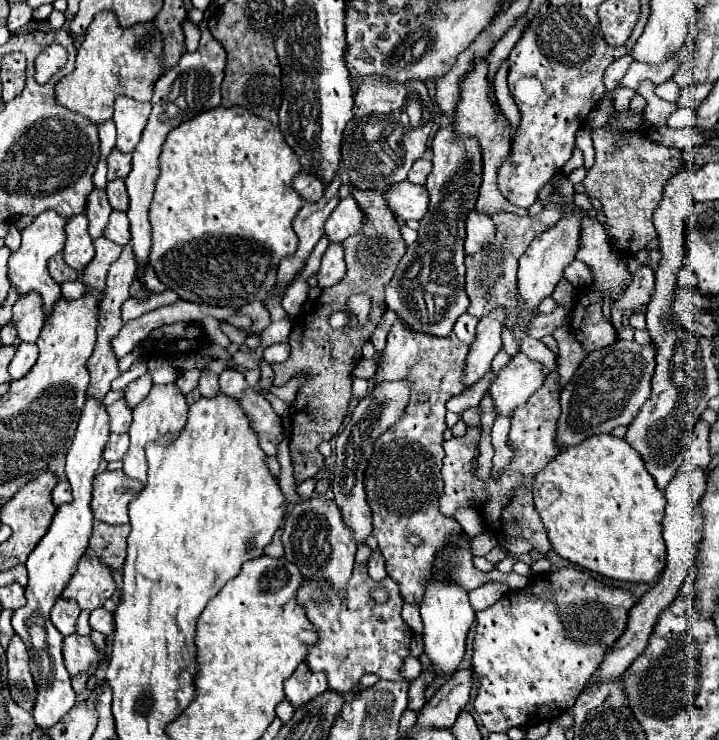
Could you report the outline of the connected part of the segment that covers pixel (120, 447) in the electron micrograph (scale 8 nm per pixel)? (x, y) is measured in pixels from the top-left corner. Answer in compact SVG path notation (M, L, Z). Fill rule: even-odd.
M112 433L110 435L110 441L108 441L106 449L104 449L104 459L106 461L122 461L122 457L128 451L128 445L130 445L128 433L122 433L122 435Z

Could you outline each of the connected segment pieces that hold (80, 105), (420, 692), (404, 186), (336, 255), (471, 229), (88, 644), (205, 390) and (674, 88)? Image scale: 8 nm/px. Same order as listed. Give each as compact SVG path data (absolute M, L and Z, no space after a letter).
M100 11L86 29L74 71L56 83L56 101L70 111L86 115L94 123L112 119L114 101L120 95L138 101L144 101L146 95L146 101L150 101L156 77L162 75L160 51L164 51L164 37L156 31L154 21L120 27L112 11Z
M428 667L428 671L424 671L424 673L422 673L418 679L414 679L412 685L410 685L410 691L408 691L408 709L412 709L412 711L420 711L422 705L426 703L426 701L424 701L424 689L426 689L426 685L430 683L430 679L428 679L426 675L432 675L432 667Z
M402 181L392 185L392 189L386 193L386 201L396 213L396 217L402 217L404 221L416 219L420 221L428 211L428 191L422 185L414 185L410 181Z
M330 243L324 257L322 257L322 263L320 263L320 269L316 273L316 279L318 279L318 287L320 289L326 289L326 287L332 287L334 283L338 283L342 279L342 275L346 273L346 263L344 263L344 249L340 243Z
M470 211L468 219L466 219L466 255L474 255L476 251L480 251L484 245L488 245L492 241L492 237L496 235L496 227L492 223L490 215L480 215L478 211Z
M76 633L64 637L62 655L70 677L86 673L92 665L100 665L106 661L106 653L100 653L90 637L80 637Z
M202 371L198 389L202 393L202 397L214 397L218 393L218 375L214 371Z
M669 79L666 83L662 83L662 85L656 87L656 95L669 102L675 102L679 97L679 92L679 86L672 79Z

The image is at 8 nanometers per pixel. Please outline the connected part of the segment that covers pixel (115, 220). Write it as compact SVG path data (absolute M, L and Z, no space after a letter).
M112 211L110 215L110 221L104 229L104 237L108 237L110 241L118 243L118 245L128 245L130 241L130 231L128 231L128 217L126 213L120 213L120 211Z

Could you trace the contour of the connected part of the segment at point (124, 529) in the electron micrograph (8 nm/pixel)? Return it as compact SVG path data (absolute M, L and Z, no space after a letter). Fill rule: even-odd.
M94 521L94 531L90 537L90 549L100 557L104 565L114 571L120 571L126 559L126 539L130 525L108 525Z

